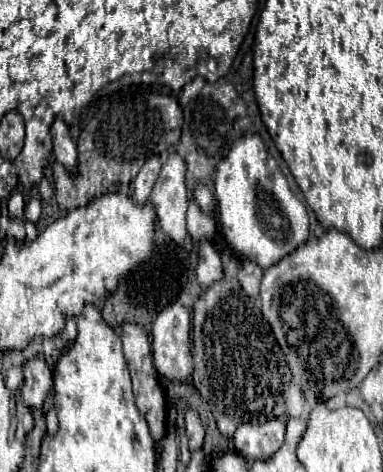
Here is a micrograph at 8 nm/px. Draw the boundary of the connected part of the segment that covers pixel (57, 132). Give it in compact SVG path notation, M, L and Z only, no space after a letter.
M56 118L52 124L52 140L54 140L54 158L66 166L66 170L76 168L78 152L76 144L70 138L70 130L62 118Z

